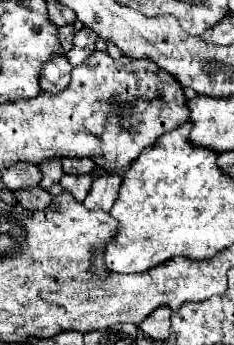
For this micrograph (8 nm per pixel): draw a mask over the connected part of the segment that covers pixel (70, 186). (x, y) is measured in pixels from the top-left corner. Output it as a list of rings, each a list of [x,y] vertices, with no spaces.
[[[66,174],[62,180],[60,180],[60,184],[62,184],[62,188],[66,190],[66,192],[70,192],[76,200],[84,200],[86,198],[86,192],[90,190],[90,186],[92,186],[92,176],[90,174],[86,174],[86,176],[70,176],[70,174]]]

